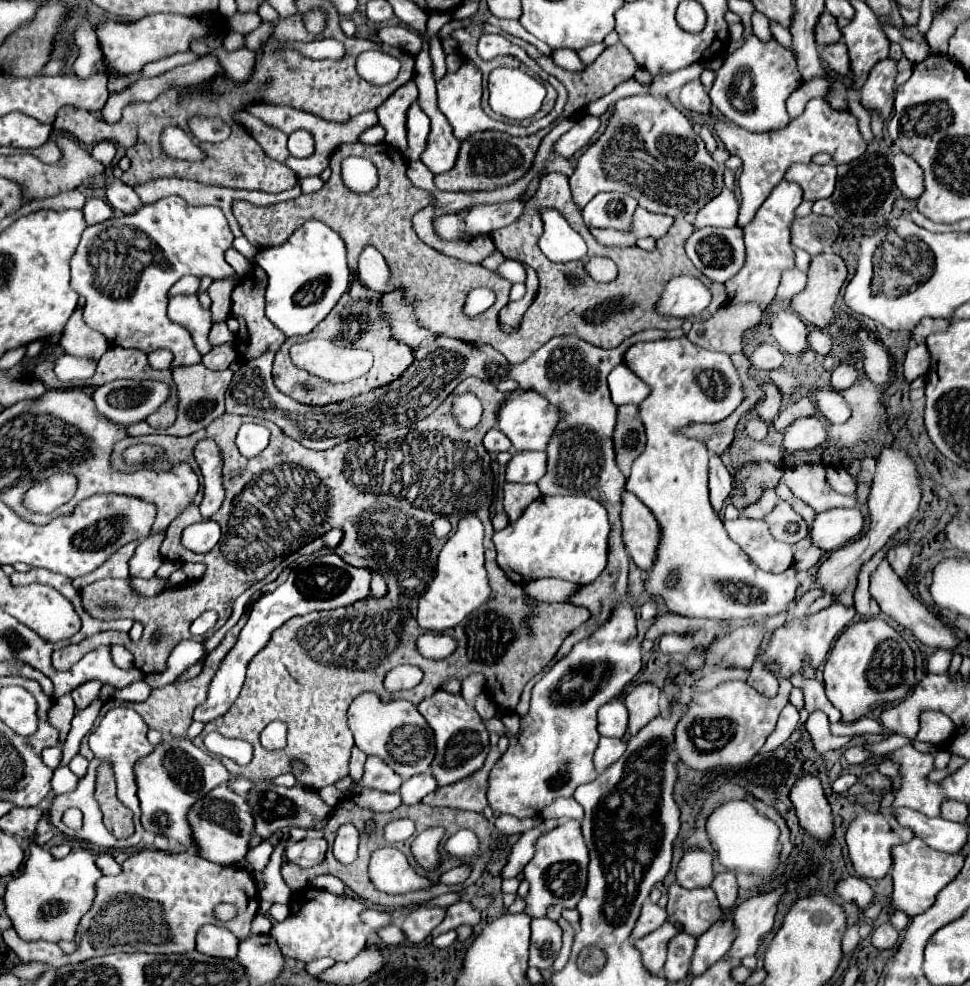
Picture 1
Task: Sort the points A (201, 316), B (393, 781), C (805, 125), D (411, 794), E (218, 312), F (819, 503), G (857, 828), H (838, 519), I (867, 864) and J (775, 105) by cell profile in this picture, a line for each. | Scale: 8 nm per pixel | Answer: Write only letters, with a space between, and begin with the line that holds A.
A
B
C
D
E
F
G I
H
J

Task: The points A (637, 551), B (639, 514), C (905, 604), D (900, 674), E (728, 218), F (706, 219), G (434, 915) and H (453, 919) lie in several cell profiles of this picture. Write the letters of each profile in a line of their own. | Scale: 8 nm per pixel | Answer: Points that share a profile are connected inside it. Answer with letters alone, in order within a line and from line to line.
A B
C
D
E F
G
H

